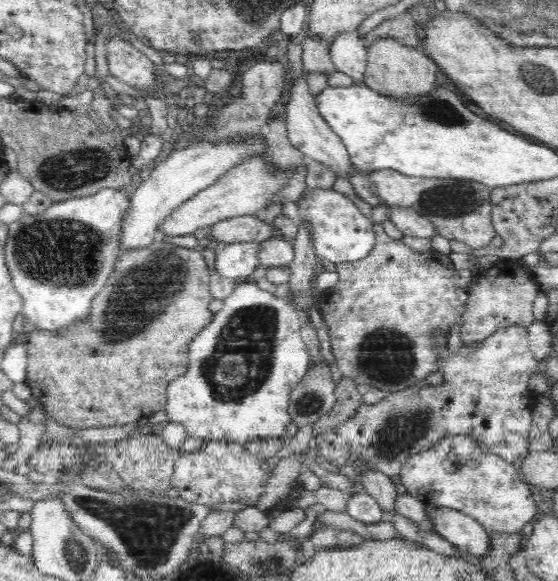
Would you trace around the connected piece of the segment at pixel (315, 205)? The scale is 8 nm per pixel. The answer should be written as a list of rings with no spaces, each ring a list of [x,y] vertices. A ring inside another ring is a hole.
[[[330,189],[307,190],[299,204],[299,222],[311,228],[314,252],[319,259],[329,262],[352,263],[364,259],[376,246],[374,222],[341,192]]]

